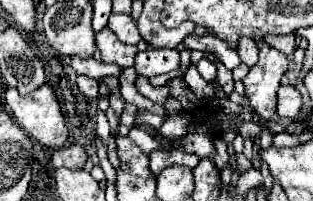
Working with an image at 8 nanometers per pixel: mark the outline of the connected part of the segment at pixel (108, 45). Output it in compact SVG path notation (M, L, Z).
M103 28L95 36L95 42L97 42L97 48L101 50L103 62L115 62L121 68L127 68L127 66L135 64L135 54L139 50L135 46L127 46L123 42L119 42L119 38L113 34L113 30Z

